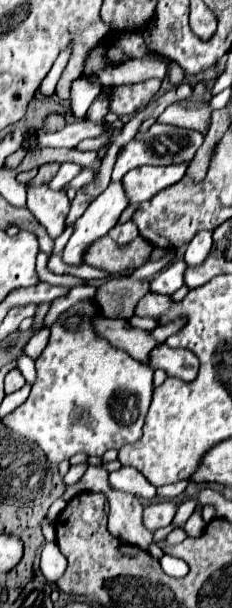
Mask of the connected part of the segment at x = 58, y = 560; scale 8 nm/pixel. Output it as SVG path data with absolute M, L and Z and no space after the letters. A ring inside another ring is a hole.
M56 541L44 544L40 560L40 570L46 580L51 583L55 583L67 567L67 560L61 554Z

